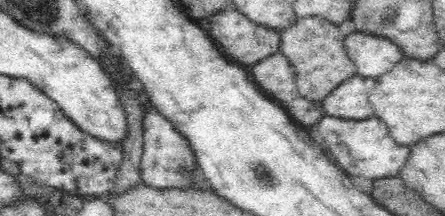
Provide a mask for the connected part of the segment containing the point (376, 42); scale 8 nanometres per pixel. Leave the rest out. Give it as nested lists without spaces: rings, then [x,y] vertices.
[[[360,31],[350,33],[344,40],[345,51],[357,67],[357,75],[376,78],[388,73],[405,55],[393,41]]]

